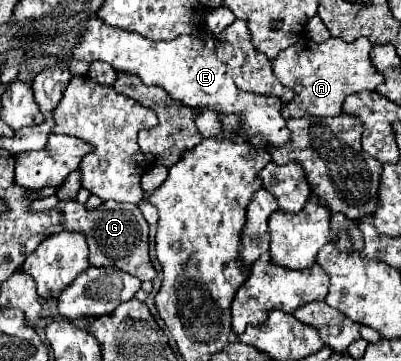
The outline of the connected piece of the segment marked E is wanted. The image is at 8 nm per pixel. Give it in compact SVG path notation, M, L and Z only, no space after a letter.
M89 18L83 32L79 34L79 44L71 50L71 58L85 62L107 62L117 72L135 74L147 86L165 88L173 100L183 102L199 110L195 118L197 130L203 138L213 138L223 134L221 116L235 114L241 120L239 134L251 138L261 136L267 146L283 146L289 142L291 134L287 122L281 116L281 100L275 96L257 96L251 92L241 92L233 82L233 70L215 56L215 42L205 30L197 30L189 36L179 36L175 40L151 42L135 32L119 30L107 26L99 18Z

